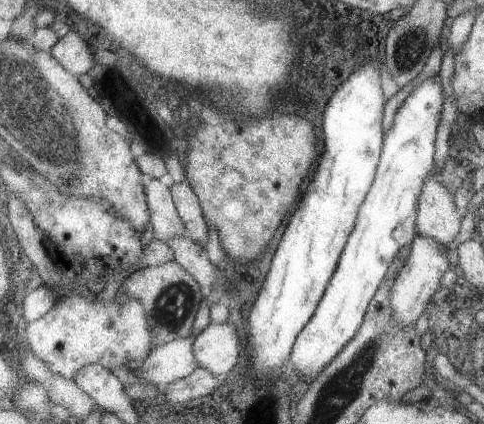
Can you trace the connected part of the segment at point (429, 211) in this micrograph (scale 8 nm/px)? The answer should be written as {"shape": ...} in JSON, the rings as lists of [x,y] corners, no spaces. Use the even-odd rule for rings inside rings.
{"shape":[[[430,178],[424,185],[422,195],[442,195],[444,199],[420,199],[416,226],[423,235],[432,235],[441,245],[455,245],[460,230],[461,211],[455,203],[454,195],[444,187],[445,179]],[[438,185],[438,193],[436,193]]]}

